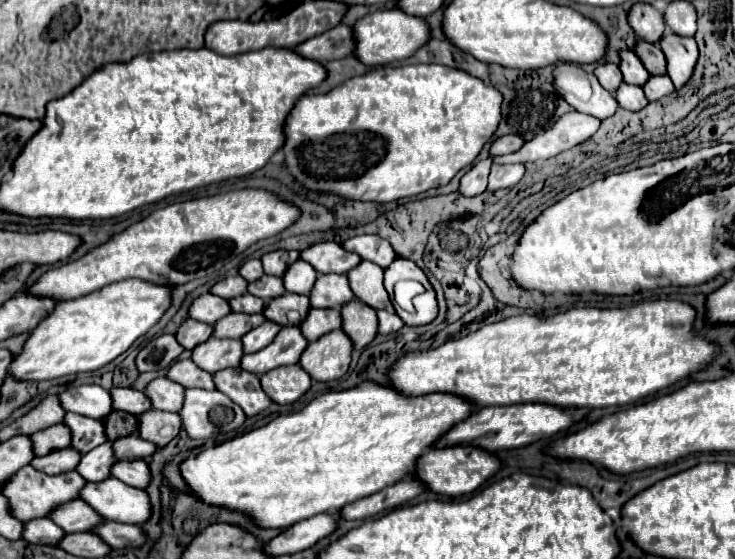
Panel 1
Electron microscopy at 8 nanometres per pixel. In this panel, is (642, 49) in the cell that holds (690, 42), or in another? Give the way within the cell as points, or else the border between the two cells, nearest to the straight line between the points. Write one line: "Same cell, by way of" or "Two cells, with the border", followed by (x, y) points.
Two cells, with the border (658, 43), (660, 49), (662, 49), (662, 53), (664, 53), (666, 58), (667, 74)

